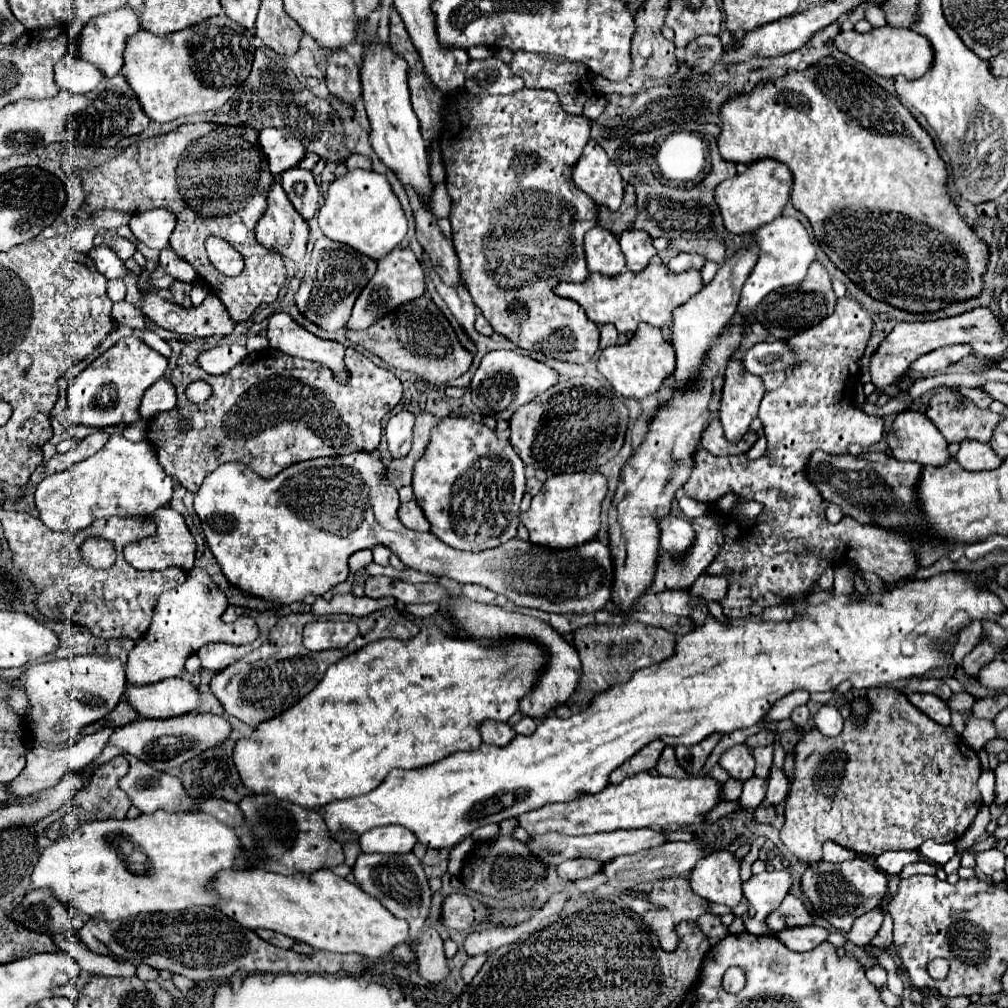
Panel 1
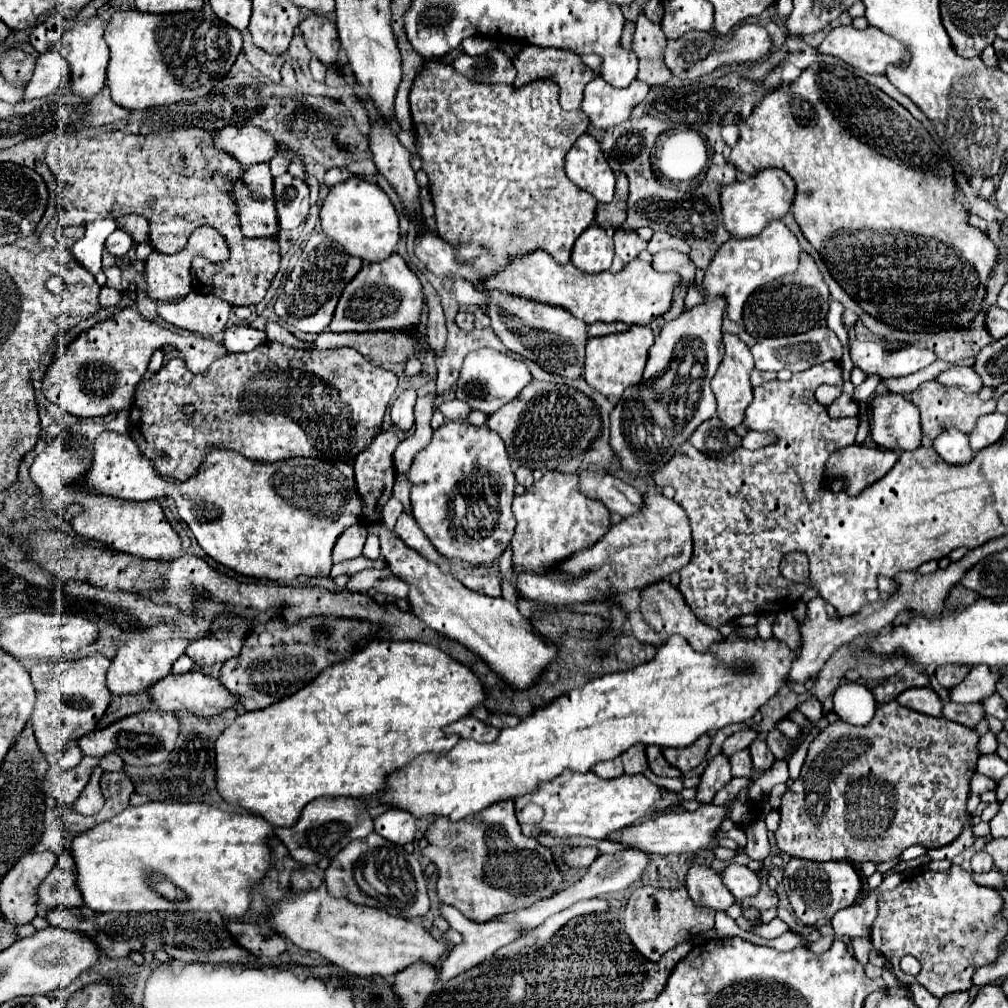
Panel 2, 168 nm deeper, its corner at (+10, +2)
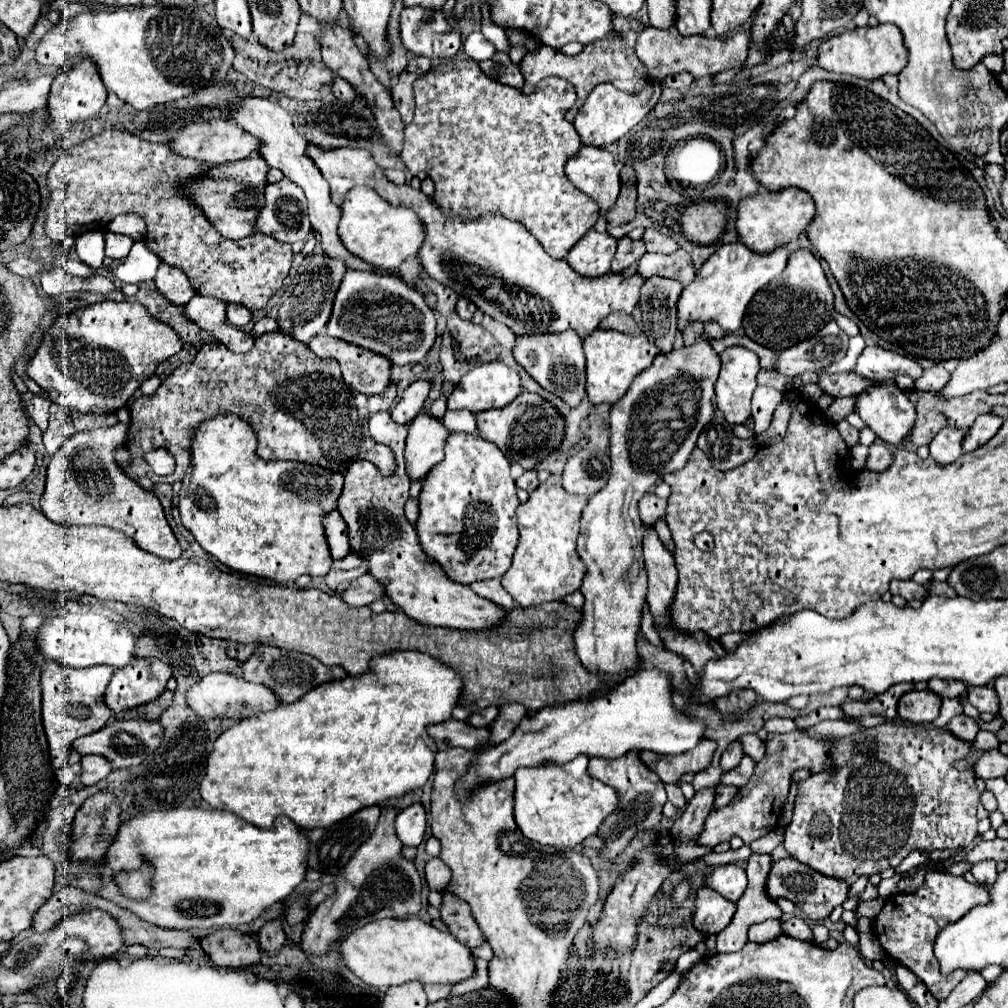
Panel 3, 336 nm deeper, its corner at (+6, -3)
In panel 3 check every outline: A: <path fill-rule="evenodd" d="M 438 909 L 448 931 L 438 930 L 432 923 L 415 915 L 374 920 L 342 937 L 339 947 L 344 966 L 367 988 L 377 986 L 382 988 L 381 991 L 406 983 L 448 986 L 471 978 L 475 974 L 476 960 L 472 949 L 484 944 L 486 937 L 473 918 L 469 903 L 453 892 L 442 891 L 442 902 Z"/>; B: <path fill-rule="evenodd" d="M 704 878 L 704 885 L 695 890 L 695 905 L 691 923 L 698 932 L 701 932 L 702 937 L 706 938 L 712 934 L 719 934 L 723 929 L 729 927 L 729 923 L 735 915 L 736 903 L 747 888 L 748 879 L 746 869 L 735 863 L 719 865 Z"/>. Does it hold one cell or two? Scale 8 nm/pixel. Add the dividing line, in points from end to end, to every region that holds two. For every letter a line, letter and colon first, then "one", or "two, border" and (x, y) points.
A: two, border (447, 931), (459, 939), (471, 949)
B: two, border (704, 885), (720, 895), (735, 903)

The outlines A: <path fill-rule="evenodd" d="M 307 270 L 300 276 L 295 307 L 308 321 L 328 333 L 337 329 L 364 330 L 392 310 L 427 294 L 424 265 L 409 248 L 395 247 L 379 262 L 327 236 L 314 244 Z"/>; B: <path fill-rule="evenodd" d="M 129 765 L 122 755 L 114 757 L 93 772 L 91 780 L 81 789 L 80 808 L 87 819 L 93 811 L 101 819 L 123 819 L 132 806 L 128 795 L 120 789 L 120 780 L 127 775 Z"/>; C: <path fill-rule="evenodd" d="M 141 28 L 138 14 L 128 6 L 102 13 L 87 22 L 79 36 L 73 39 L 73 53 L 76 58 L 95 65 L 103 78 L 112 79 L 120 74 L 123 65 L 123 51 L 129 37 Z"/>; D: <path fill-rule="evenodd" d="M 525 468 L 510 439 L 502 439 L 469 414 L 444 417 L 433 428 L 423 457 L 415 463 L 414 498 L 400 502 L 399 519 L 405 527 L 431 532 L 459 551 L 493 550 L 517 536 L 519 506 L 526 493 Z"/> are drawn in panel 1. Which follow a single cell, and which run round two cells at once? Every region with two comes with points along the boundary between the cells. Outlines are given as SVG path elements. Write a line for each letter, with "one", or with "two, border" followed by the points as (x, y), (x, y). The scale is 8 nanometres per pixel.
A: two, border (378, 262), (375, 272), (353, 303), (346, 321), (346, 327)
B: one
C: one
D: two, border (414, 497), (430, 525), (430, 531)

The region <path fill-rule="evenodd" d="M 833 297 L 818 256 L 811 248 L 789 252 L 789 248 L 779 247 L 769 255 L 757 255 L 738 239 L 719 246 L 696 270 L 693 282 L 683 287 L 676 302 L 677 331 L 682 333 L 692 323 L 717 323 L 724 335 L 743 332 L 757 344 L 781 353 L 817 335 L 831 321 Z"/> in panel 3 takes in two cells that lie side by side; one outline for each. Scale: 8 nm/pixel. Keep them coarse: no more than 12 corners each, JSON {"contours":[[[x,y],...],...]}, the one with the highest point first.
{"contours":[[[719,246],[677,299],[677,331],[741,332],[753,295],[783,273],[787,247]],[[790,252],[741,332],[781,353],[831,321],[817,254]]]}

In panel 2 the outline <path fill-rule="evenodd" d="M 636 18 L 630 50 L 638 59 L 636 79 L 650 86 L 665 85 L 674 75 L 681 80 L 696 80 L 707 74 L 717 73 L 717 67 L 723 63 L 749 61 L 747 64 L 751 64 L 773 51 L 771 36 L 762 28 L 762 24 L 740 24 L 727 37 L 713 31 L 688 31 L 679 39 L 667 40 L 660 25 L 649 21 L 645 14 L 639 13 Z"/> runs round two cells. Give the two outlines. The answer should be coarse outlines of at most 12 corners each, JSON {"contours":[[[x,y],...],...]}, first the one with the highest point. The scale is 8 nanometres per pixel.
{"contours":[[[645,14],[636,18],[630,47],[636,79],[665,85],[667,38]],[[762,24],[727,37],[688,31],[667,40],[665,66],[681,80],[751,64],[773,51]]]}

